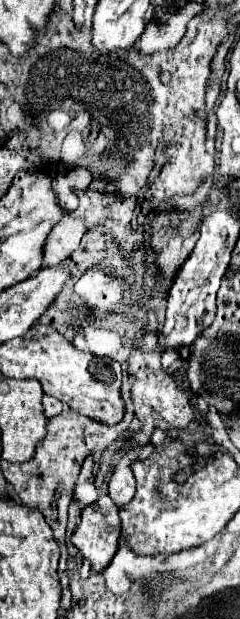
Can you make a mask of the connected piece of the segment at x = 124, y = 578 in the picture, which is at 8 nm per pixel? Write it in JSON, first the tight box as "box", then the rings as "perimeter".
{"box":[103,537,173,596],"perimeter":[[[120,537],[119,551],[111,565],[103,571],[107,588],[119,596],[127,592],[134,579],[145,579],[153,575],[165,575],[173,569],[173,561],[163,561],[163,557],[143,557],[129,547],[129,539]]]}

